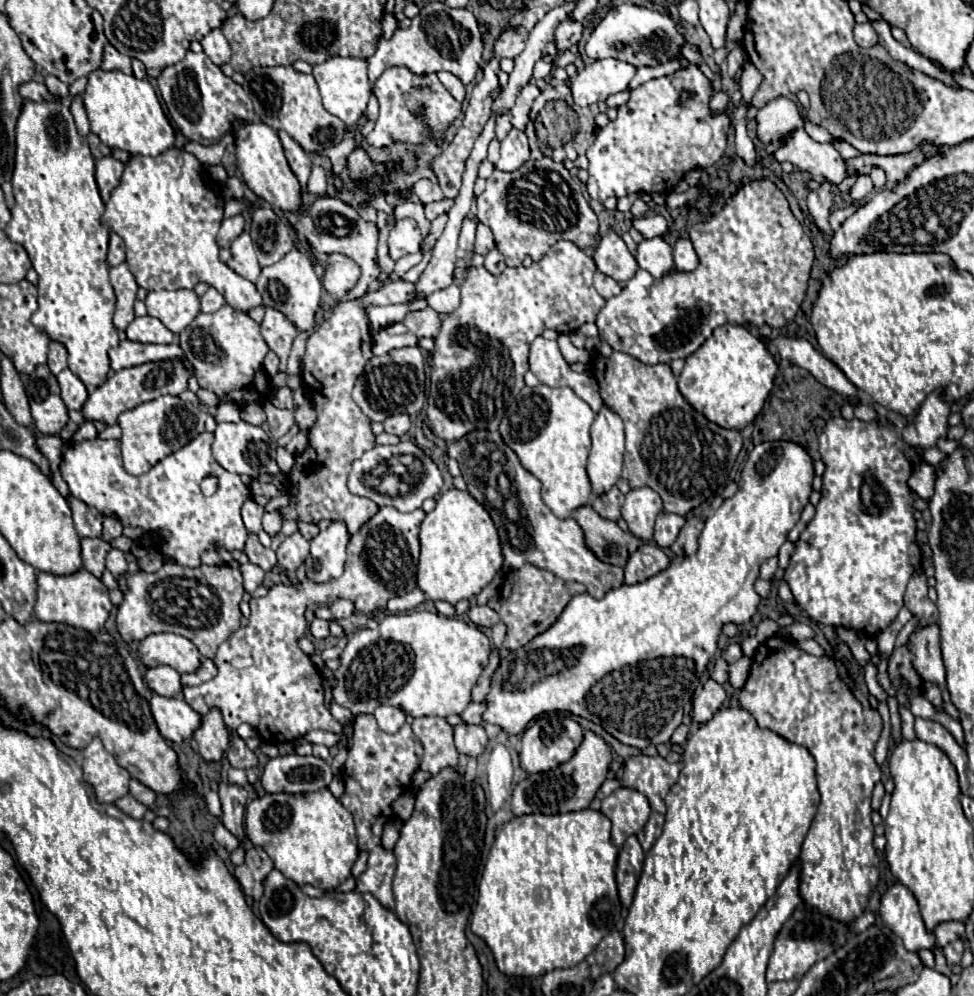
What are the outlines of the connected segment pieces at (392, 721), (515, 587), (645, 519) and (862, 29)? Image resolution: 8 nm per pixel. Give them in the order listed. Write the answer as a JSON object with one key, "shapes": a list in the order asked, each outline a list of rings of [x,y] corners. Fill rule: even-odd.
{"shapes":[[[[379,706],[379,708],[375,708],[373,716],[375,716],[379,728],[389,734],[397,732],[405,724],[405,712],[395,706]]],[[[525,564],[519,570],[513,570],[505,576],[505,584],[501,588],[501,610],[499,616],[507,626],[507,638],[503,646],[507,650],[517,650],[525,644],[529,644],[535,636],[547,632],[551,624],[561,616],[563,608],[569,604],[569,600],[575,594],[585,592],[587,588],[579,582],[567,582],[557,578],[555,574],[541,570],[533,564]]],[[[647,486],[631,490],[625,496],[625,504],[621,508],[623,520],[629,524],[629,530],[637,538],[643,538],[645,542],[653,538],[653,524],[661,510],[663,510],[661,496]]],[[[869,22],[855,26],[855,42],[861,48],[873,48],[879,42],[879,38],[875,36],[875,30],[873,30],[873,26]]]]}

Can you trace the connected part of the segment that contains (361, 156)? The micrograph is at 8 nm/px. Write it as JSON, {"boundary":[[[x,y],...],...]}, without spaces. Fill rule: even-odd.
{"boundary":[[[353,150],[349,154],[347,166],[349,166],[349,172],[351,172],[351,178],[353,180],[361,180],[361,178],[367,178],[369,180],[377,172],[377,166],[371,164],[371,160],[365,154],[365,150]]]}

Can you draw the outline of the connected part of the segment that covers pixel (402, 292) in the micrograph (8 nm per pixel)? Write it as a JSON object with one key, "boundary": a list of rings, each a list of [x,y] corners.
{"boundary":[[[399,280],[389,282],[383,290],[367,294],[363,298],[339,302],[333,308],[333,314],[313,332],[307,340],[307,352],[303,356],[303,384],[309,400],[317,408],[317,422],[309,430],[309,446],[307,450],[295,458],[293,470],[287,474],[287,480],[299,490],[295,504],[281,508],[283,516],[317,524],[319,520],[343,520],[347,530],[357,532],[379,508],[369,498],[353,496],[347,490],[347,474],[351,470],[351,462],[359,458],[365,450],[375,446],[375,436],[369,426],[369,418],[359,410],[359,406],[351,400],[351,390],[357,376],[363,372],[365,364],[373,358],[371,344],[373,338],[369,334],[365,306],[387,306],[387,304],[403,304],[417,300],[415,286],[411,282]]]}

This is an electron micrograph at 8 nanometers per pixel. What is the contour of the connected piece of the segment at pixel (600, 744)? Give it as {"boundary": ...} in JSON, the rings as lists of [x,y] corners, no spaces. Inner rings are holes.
{"boundary":[[[587,730],[571,760],[559,764],[559,768],[555,768],[551,772],[531,774],[515,786],[513,798],[511,798],[513,814],[515,816],[533,814],[533,812],[557,814],[557,812],[571,812],[571,810],[589,808],[591,800],[595,798],[597,790],[601,788],[601,784],[607,778],[611,762],[613,762],[613,754],[611,754],[609,744],[599,734]]]}

